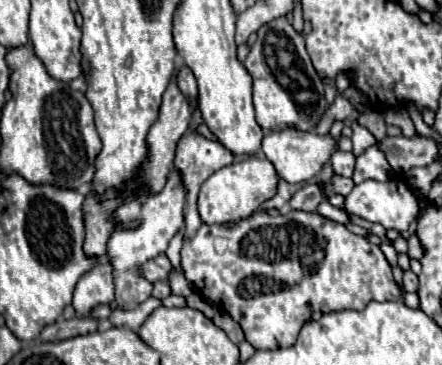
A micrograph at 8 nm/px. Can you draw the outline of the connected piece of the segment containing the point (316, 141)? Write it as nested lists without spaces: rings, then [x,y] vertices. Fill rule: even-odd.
[[[283,129],[263,137],[263,155],[275,165],[281,179],[287,183],[301,183],[317,177],[325,163],[331,161],[331,155],[337,151],[337,139],[333,135],[317,135],[313,131]]]

